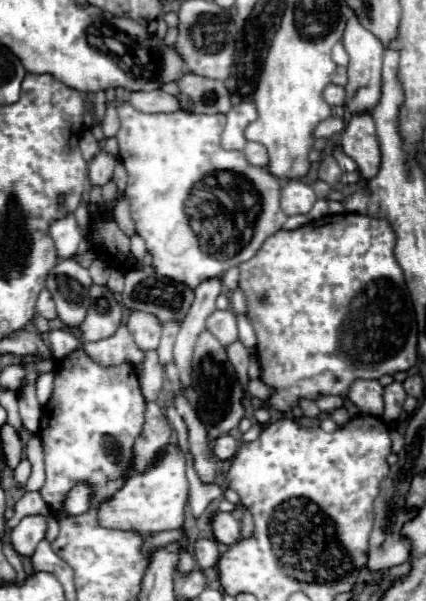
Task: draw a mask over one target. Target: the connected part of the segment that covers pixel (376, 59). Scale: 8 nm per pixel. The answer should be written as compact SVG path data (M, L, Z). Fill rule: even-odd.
M351 16L345 34L343 34L343 44L349 54L349 72L347 72L347 98L345 98L345 108L351 114L361 114L361 110L373 110L381 98L381 62L383 62L383 44L369 32L365 30L355 16Z

